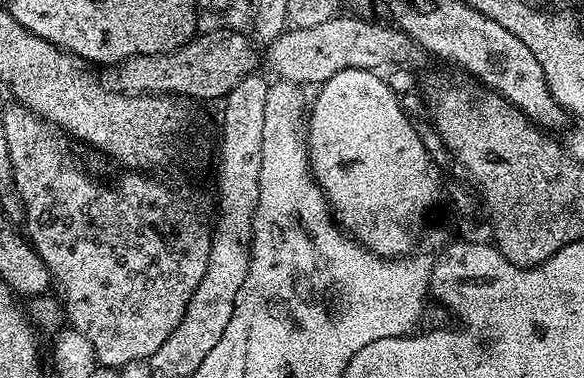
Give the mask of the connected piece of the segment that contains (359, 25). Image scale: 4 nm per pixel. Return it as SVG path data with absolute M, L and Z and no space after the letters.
M337 16L322 24L299 30L287 29L265 47L266 62L275 79L283 82L321 84L348 68L377 71L378 66L414 66L424 51L417 42L393 24L381 26L365 17Z

